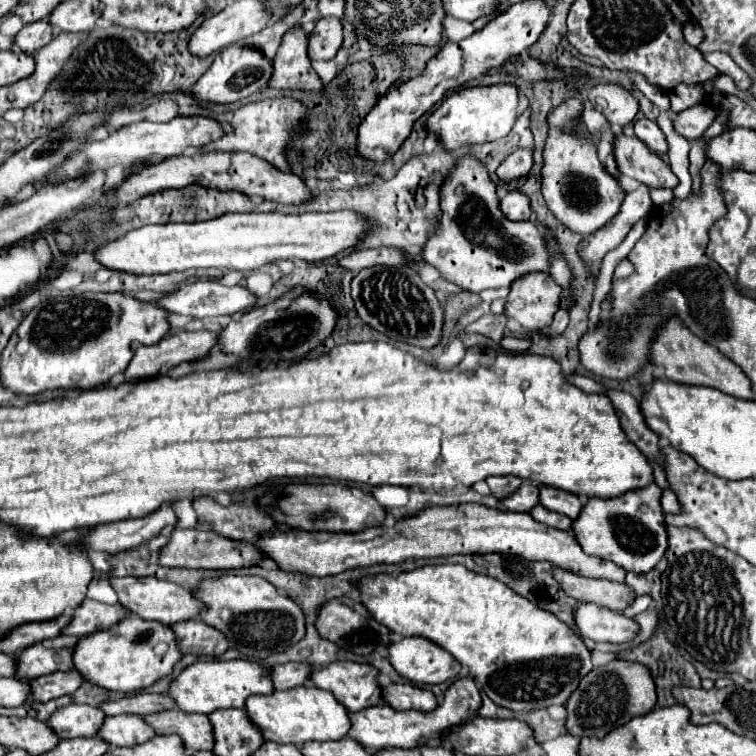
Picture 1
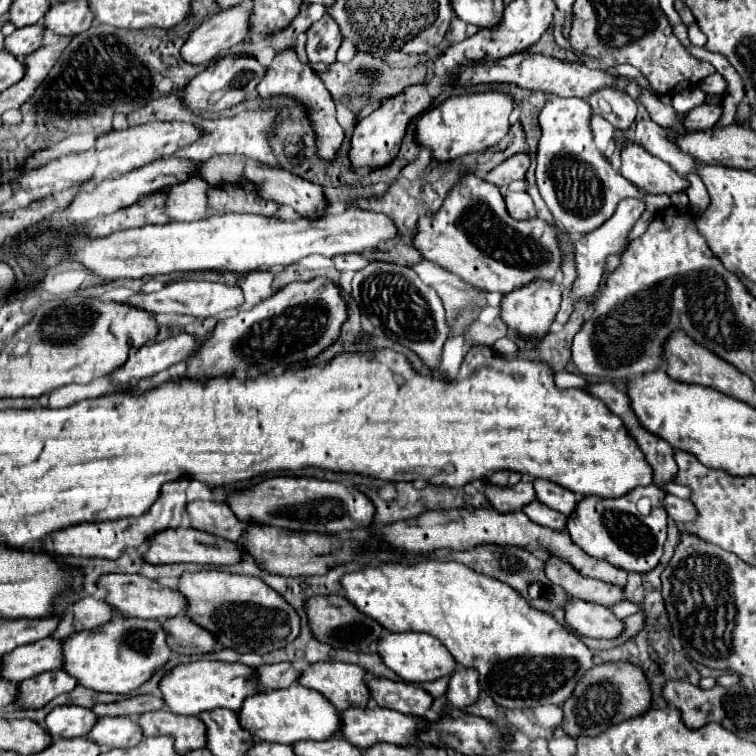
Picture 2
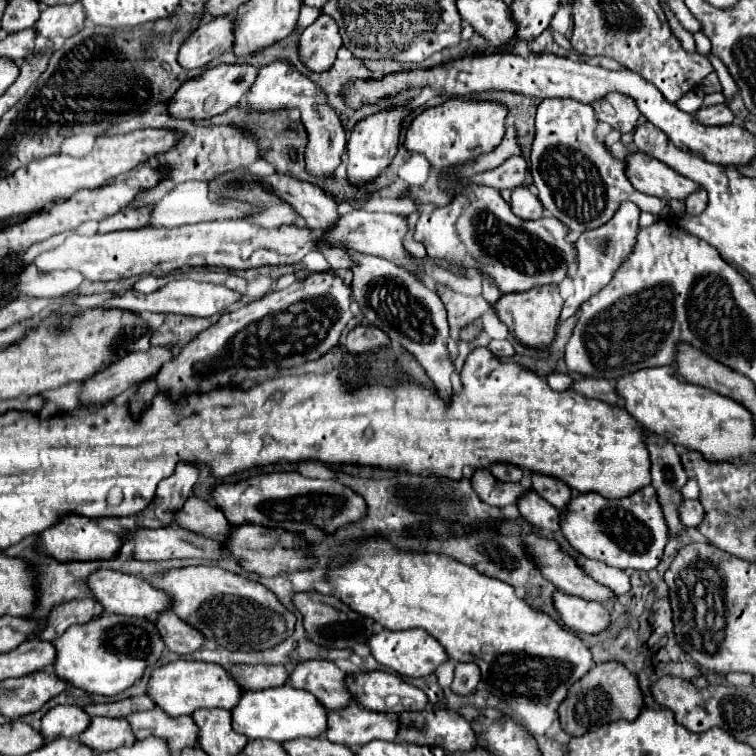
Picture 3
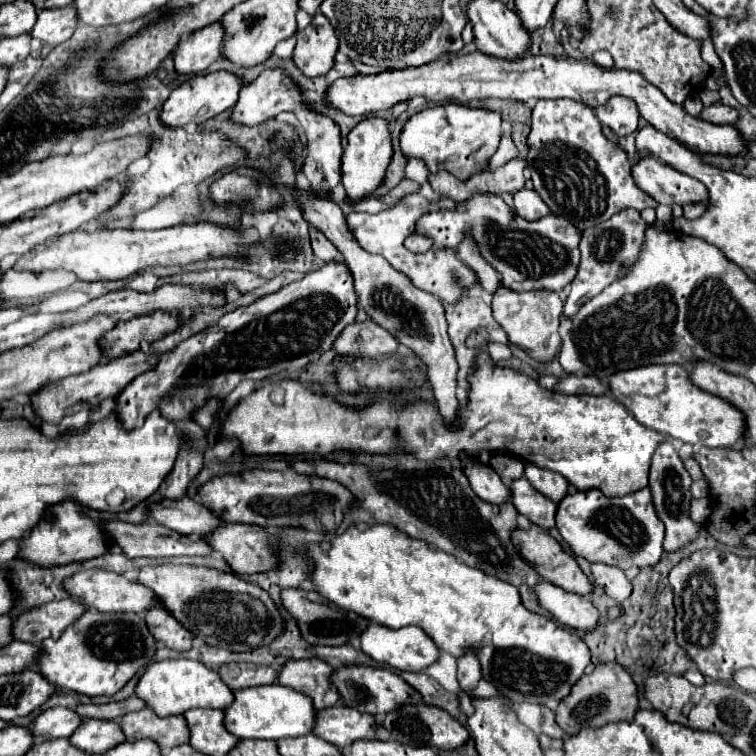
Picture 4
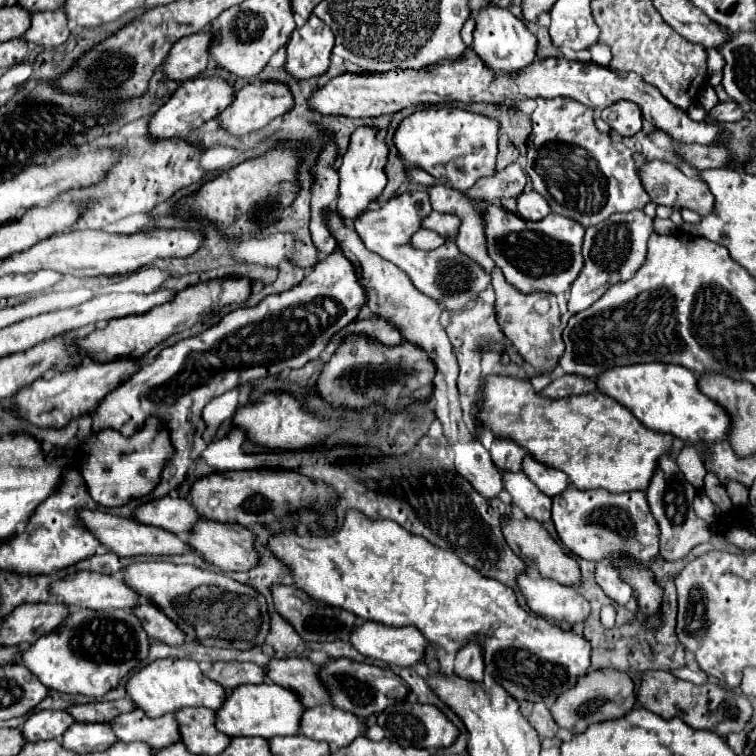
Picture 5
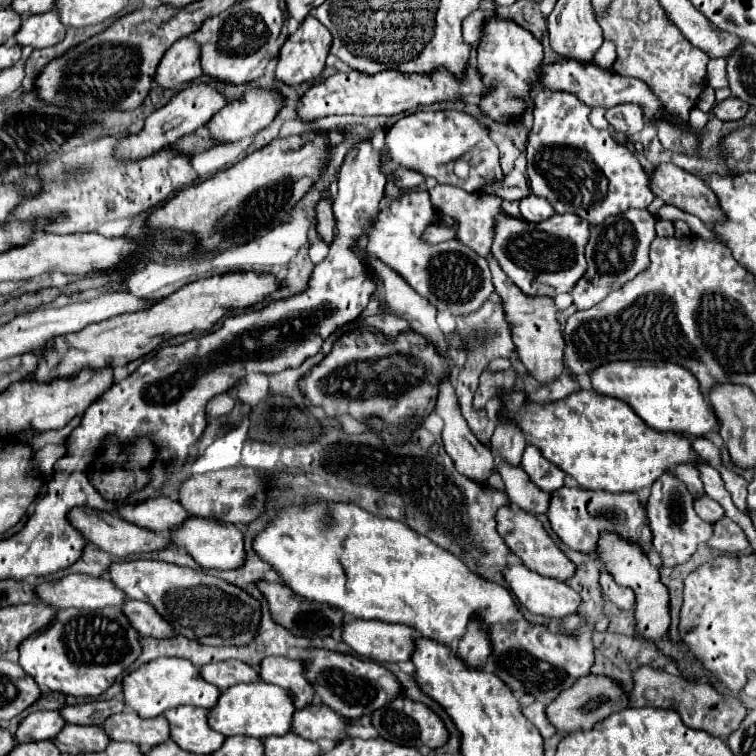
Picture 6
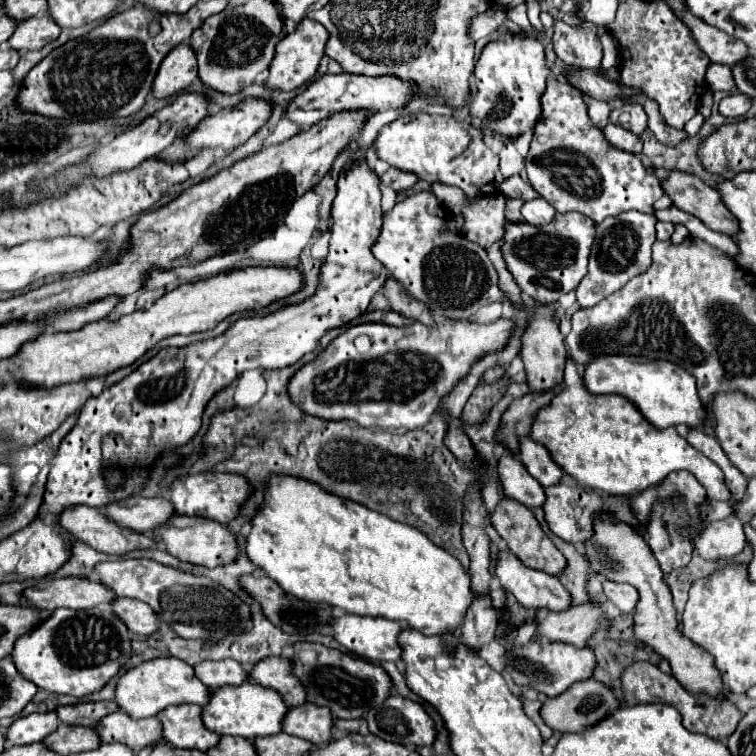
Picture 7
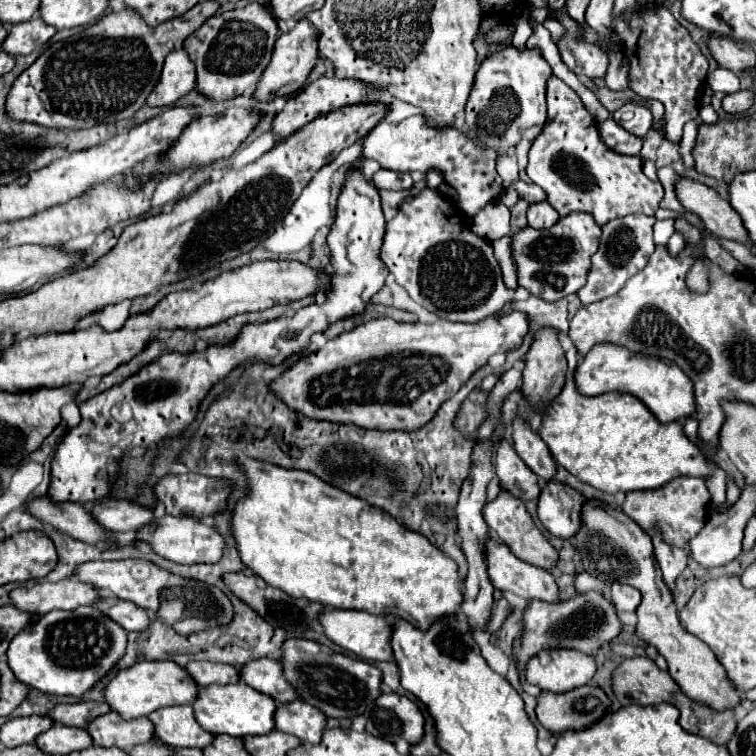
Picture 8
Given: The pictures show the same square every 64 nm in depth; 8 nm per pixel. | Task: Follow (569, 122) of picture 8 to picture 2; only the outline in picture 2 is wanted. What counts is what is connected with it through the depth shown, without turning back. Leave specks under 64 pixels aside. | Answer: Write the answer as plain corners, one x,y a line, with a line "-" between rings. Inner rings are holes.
552,96
552,100
540,112
542,138
538,144
536,182
540,196
554,216
556,226
564,228
570,234
586,234
588,230
594,230
594,214
596,222
602,224
608,220
608,214
616,212
618,202
628,197
642,198
646,210
651,213
668,208
671,205
669,195
641,194
632,182
620,176
598,152
592,132
588,128
590,114
592,110
586,100
560,96

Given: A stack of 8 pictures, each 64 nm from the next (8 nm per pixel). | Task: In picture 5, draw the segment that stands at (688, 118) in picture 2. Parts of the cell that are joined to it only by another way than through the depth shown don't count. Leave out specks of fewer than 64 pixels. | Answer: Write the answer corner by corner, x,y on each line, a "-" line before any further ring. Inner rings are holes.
718,102
712,110
710,110
710,118
714,122
738,122
744,116
740,104
736,102

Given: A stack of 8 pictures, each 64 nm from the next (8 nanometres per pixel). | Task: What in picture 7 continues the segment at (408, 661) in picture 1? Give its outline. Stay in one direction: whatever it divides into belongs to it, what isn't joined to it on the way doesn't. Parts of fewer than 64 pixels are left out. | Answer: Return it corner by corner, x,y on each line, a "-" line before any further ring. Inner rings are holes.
346,614
342,618
334,618
332,628
336,632
334,638
364,660
396,662
402,658
402,646
398,642
402,632
400,622

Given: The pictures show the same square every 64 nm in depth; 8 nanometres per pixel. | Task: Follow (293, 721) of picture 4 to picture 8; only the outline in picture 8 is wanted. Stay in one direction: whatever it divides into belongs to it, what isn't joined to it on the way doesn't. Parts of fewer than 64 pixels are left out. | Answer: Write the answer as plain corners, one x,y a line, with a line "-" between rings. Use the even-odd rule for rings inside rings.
226,684
226,686
204,686
200,688
198,700
192,704
198,724
210,734
230,734
230,736
256,736
268,734
276,728
274,714
276,714
276,700
262,692
256,692
248,684

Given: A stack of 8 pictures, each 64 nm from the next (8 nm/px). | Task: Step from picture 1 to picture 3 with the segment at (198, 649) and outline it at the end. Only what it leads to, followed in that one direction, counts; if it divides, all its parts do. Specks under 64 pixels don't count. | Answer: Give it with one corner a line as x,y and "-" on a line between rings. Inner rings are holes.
172,610
160,614
156,626
158,626
158,632
170,652
192,654
204,642
204,636
196,628
192,628
184,620
180,620

